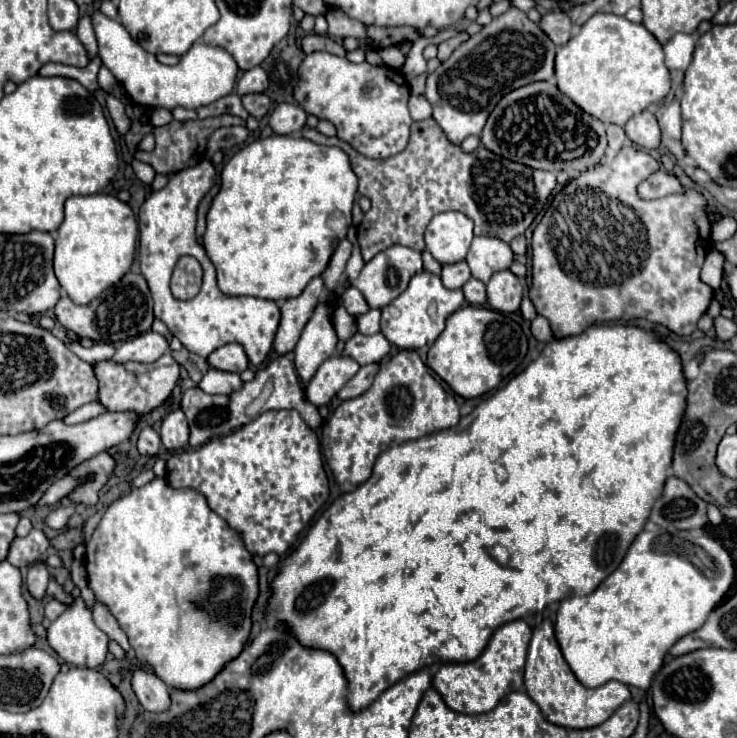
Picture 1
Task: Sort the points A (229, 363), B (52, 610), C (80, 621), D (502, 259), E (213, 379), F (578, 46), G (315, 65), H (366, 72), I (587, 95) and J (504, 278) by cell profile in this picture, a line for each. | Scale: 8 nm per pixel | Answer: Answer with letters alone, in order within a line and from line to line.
A
B
C
D
E
F I
G H
J

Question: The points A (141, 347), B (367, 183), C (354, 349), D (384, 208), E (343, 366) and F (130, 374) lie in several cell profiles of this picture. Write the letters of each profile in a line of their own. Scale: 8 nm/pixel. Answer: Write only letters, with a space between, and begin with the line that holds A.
A
B D
C
E
F

